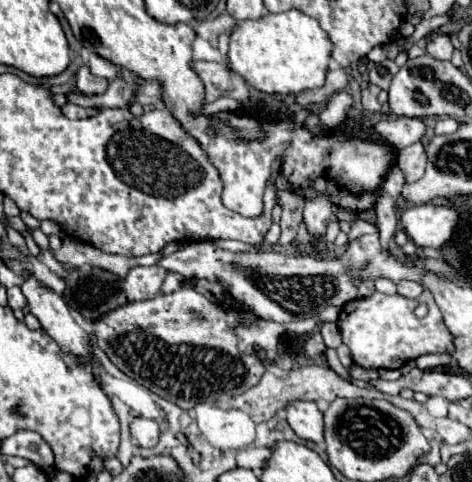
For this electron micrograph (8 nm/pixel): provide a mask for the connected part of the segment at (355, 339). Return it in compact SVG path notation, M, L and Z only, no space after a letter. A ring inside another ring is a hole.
M423 290L423 294L417 300L403 298L399 294L387 296L381 292L375 292L369 298L351 300L341 308L337 326L341 330L343 342L351 350L351 358L355 364L361 364L361 368L401 368L411 358L419 358L423 354L453 354L455 344L453 336L447 330L441 310L437 308L433 294L429 290ZM419 302L425 302L429 306L429 314L425 318L415 318L413 310Z

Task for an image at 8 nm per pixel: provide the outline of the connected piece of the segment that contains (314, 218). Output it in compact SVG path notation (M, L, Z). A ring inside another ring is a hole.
M327 196L309 198L305 204L305 212L303 212L303 220L305 220L309 232L325 234L327 224L337 220L335 210L337 210L337 206Z

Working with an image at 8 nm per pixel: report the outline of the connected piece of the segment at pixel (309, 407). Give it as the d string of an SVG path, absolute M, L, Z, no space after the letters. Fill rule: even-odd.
M293 402L287 406L287 422L305 442L323 442L323 412L315 402Z

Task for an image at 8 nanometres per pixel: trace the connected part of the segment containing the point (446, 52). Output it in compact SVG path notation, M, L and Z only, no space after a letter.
M435 36L429 44L427 44L427 54L437 58L437 60L451 60L453 54L453 44L449 40L449 36Z

